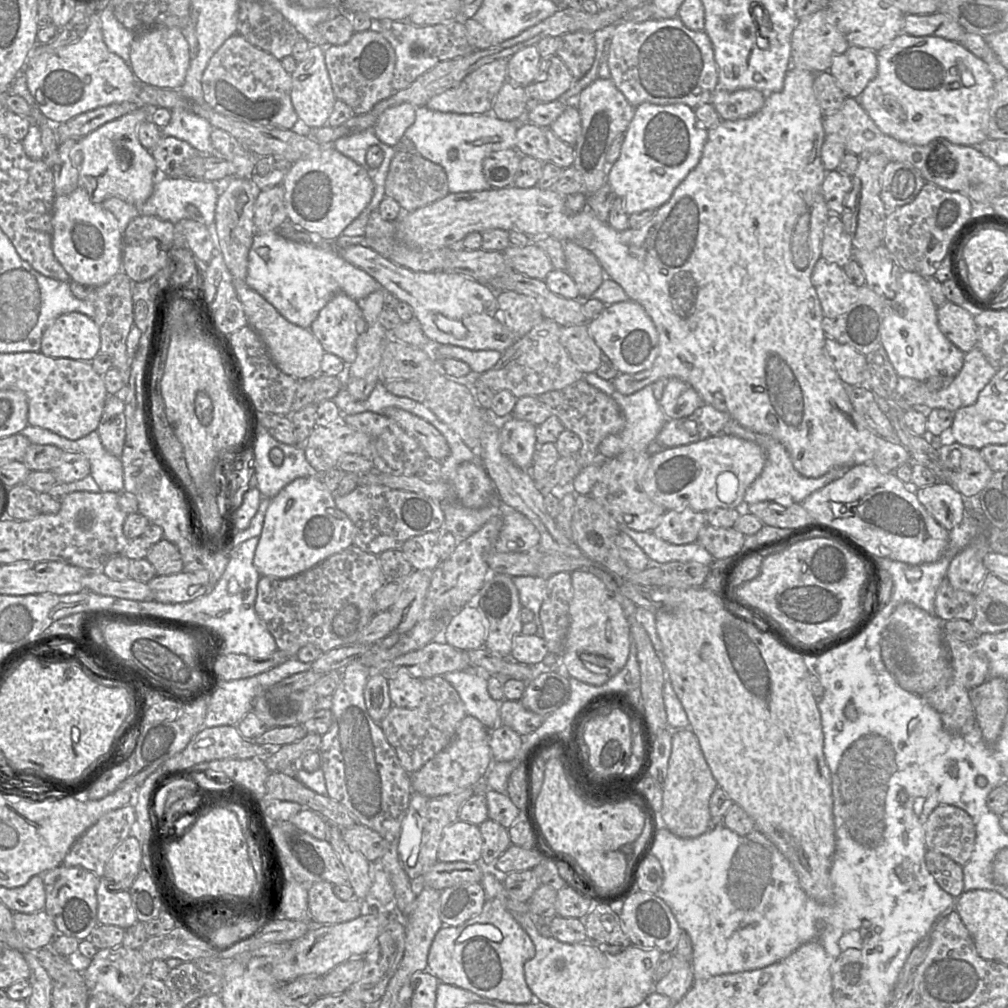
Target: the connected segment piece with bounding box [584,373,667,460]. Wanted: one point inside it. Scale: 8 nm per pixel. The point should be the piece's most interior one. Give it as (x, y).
(644, 418)

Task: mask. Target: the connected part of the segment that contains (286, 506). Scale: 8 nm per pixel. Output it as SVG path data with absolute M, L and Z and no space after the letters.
M302 477L286 485L271 499L259 537L253 559L257 571L261 576L290 578L310 570L330 556L353 545L354 525L350 518L337 508L334 493L328 490L321 478Z

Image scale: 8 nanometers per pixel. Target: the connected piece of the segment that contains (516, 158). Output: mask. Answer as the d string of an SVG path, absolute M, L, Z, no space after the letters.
M513 148L494 151L483 160L483 174L492 188L513 185L522 155Z

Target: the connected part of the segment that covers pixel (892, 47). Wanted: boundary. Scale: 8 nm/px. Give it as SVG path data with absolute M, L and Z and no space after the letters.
M899 34L888 46L877 52L878 71L876 77L866 86L858 98L860 105L872 121L885 135L910 145L924 146L938 139L945 139L960 146L978 146L988 138L988 113L993 96L994 78L986 63L974 56L959 42L949 41L941 37L911 36Z

